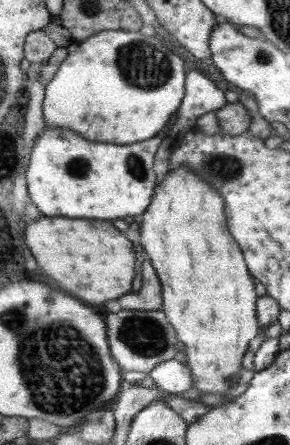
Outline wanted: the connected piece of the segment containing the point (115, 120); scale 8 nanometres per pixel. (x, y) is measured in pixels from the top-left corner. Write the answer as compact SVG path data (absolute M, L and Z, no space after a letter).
M107 29L82 41L72 41L67 50L67 57L45 86L43 118L46 127L61 127L84 139L122 145L153 138L168 128L166 123L181 106L190 63L162 37L146 36L139 31Z

